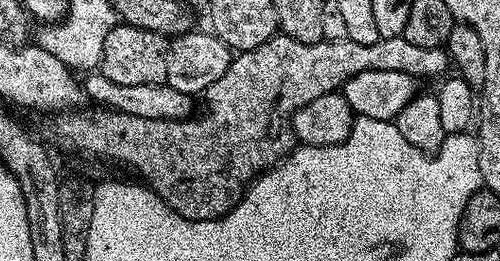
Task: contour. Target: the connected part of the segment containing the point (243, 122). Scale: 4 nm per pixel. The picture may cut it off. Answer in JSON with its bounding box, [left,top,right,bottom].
[53,35,451,221]

